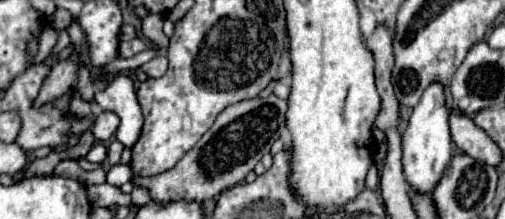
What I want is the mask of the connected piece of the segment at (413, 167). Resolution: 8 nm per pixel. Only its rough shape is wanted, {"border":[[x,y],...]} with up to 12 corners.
{"border":[[432,81],[402,135],[406,181],[432,191],[452,157],[444,85]]}

